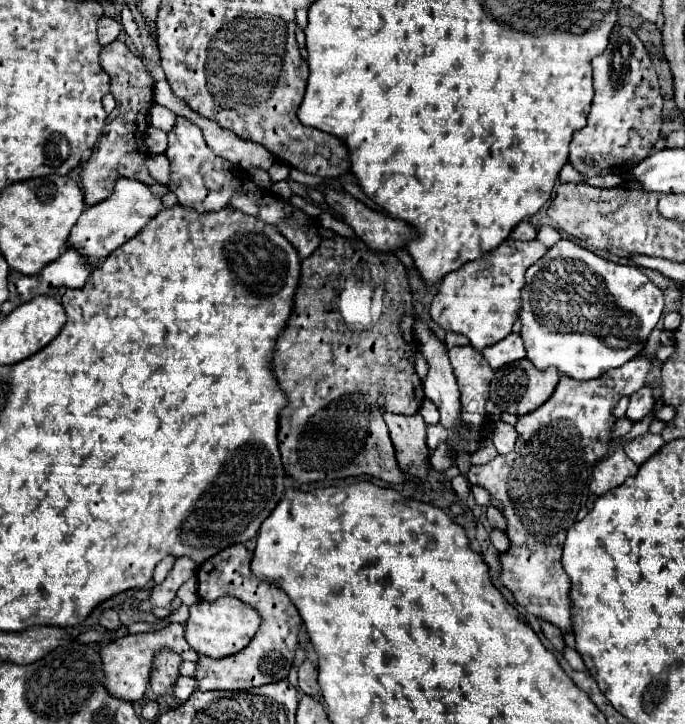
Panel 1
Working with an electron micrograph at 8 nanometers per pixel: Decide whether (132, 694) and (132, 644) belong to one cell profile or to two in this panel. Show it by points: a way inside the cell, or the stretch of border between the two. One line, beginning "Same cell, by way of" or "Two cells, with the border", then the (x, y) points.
Same cell, by way of (135, 691)

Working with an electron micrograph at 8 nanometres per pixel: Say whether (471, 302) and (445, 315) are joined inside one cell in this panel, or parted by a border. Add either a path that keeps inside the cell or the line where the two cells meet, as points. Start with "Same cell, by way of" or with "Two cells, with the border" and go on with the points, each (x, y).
Same cell, by way of (458, 313)

